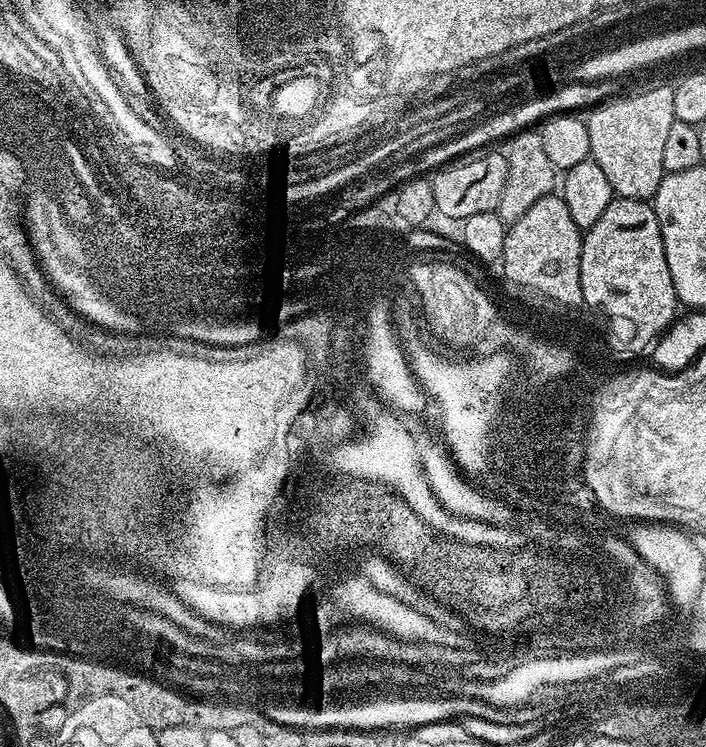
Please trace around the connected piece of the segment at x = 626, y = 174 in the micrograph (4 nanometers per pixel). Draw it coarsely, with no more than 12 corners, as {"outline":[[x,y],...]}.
{"outline":[[673,87],[595,107],[591,159],[613,193],[651,201]]}

